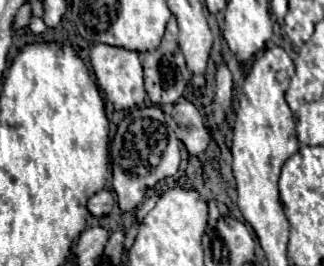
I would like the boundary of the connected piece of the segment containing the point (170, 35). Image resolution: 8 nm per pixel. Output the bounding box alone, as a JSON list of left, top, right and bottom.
[140,17,188,105]

